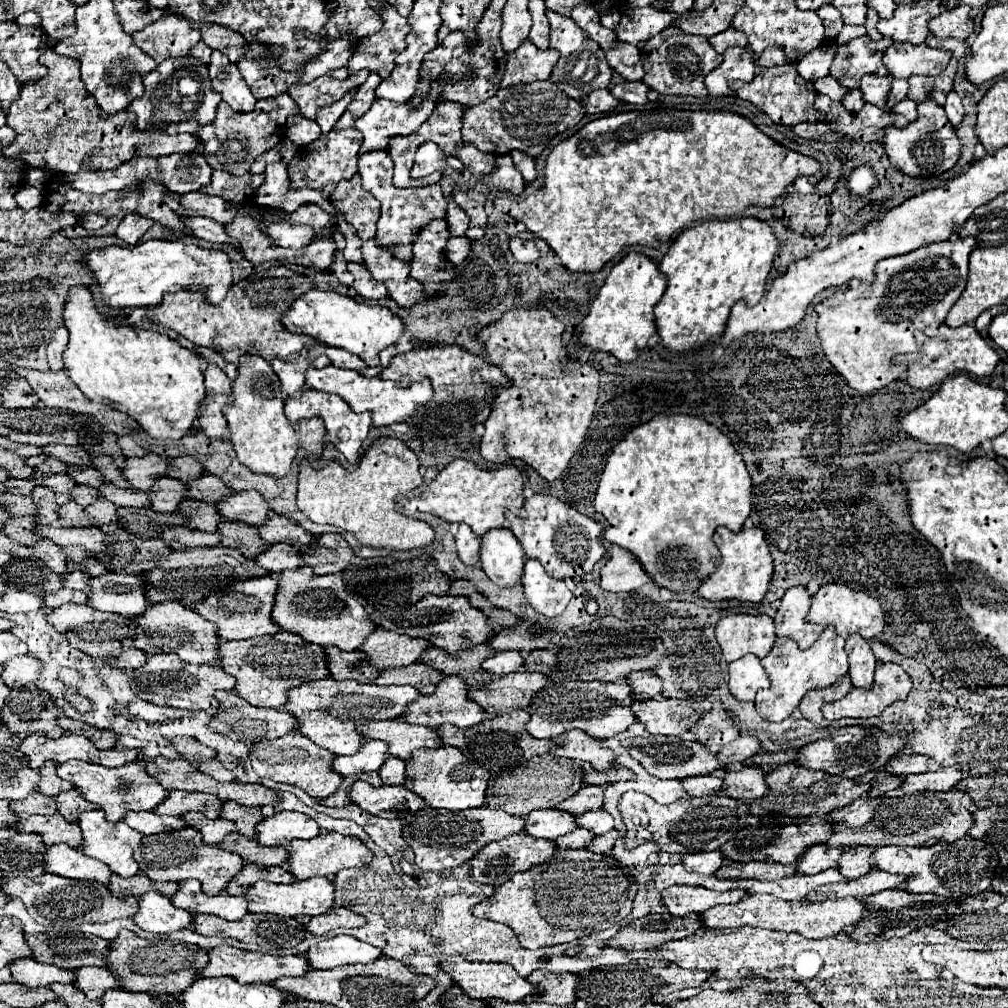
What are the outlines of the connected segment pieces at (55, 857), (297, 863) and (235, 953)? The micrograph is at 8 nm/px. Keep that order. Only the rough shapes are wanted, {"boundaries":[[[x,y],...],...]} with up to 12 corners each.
{"boundaries":[[[66,845],[44,853],[46,873],[108,885],[112,871]],[[338,833],[294,839],[286,869],[328,877],[372,861],[370,849]],[[228,945],[208,951],[200,977],[270,983],[304,975],[306,959]]]}

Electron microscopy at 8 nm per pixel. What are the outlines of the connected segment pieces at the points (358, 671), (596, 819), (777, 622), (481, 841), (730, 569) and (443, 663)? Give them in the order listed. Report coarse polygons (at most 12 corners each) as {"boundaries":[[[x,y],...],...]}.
{"boundaries":[[[326,647],[332,679],[374,683],[378,671],[358,651]],[[604,809],[578,815],[576,825],[594,835],[614,829]],[[792,587],[774,617],[776,637],[808,649],[824,631],[806,623],[810,595]],[[502,809],[434,811],[404,819],[424,871],[454,869],[482,845],[522,831]],[[718,527],[722,563],[698,591],[760,603],[774,575],[762,529]],[[486,643],[456,653],[428,647],[420,661],[468,687],[488,683],[480,667],[494,655]]]}

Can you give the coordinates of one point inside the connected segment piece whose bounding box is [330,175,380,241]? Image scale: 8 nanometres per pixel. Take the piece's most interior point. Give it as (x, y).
(360, 208)

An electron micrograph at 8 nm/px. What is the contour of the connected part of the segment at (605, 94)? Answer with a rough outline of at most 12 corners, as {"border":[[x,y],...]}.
{"border":[[608,89],[592,91],[582,105],[588,113],[612,113],[620,105]]}

